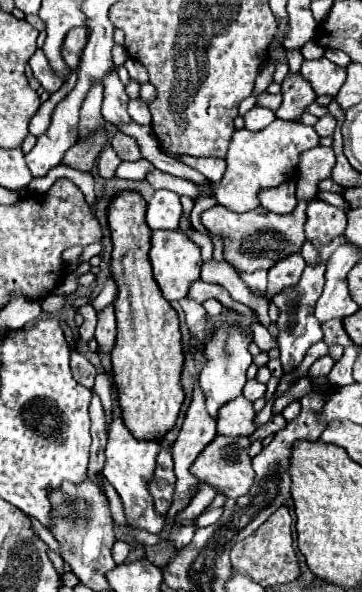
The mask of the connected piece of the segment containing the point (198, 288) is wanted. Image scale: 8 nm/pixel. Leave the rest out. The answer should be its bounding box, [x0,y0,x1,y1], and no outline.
[188,280,236,306]

